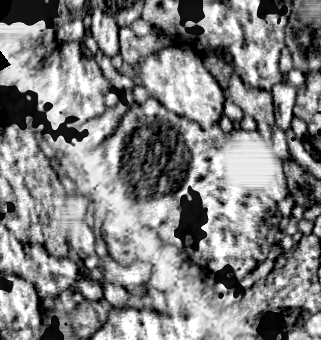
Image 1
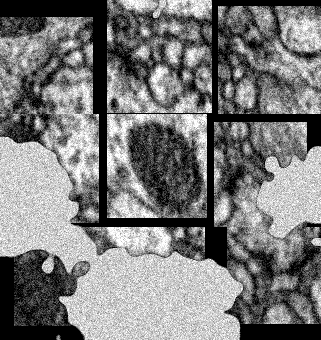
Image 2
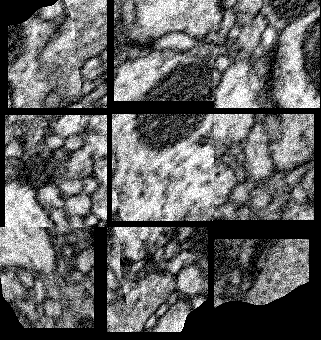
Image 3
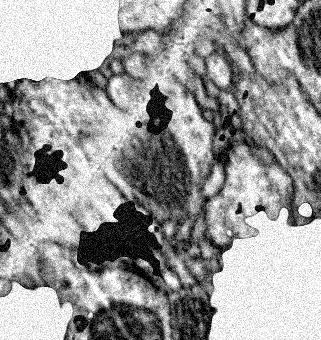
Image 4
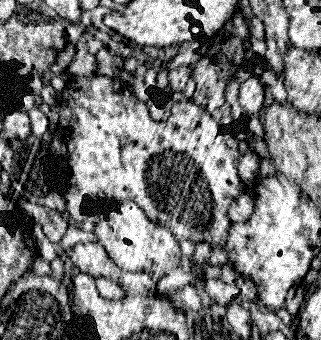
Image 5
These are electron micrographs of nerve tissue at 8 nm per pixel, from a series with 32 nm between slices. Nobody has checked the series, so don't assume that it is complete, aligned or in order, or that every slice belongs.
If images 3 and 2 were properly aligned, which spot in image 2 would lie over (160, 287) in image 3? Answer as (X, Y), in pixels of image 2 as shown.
(5, 96)

